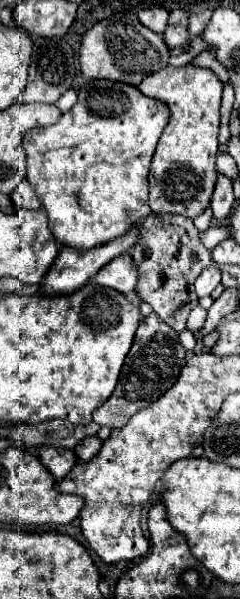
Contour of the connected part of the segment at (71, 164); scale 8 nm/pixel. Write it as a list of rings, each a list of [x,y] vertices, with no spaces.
[[[90,81],[80,87],[76,105],[64,113],[54,125],[38,127],[24,135],[28,159],[28,183],[48,211],[48,227],[62,245],[78,251],[100,247],[116,237],[126,235],[134,223],[150,215],[148,207],[148,172],[156,143],[168,125],[170,111],[158,99],[142,95],[136,87],[112,81]]]

